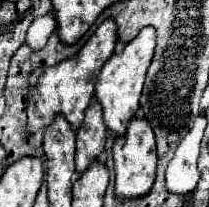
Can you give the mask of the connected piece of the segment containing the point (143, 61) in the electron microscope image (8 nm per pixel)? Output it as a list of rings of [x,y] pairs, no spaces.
[[[144,27],[136,39],[132,39],[124,51],[120,55],[112,55],[100,75],[96,77],[96,89],[94,89],[94,99],[102,105],[104,111],[104,123],[110,129],[112,135],[120,137],[124,135],[124,129],[128,125],[128,121],[136,115],[138,111],[138,99],[142,93],[142,85],[144,85],[144,77],[146,77],[146,69],[152,61],[154,55],[154,47],[156,47],[156,33],[150,27]]]

